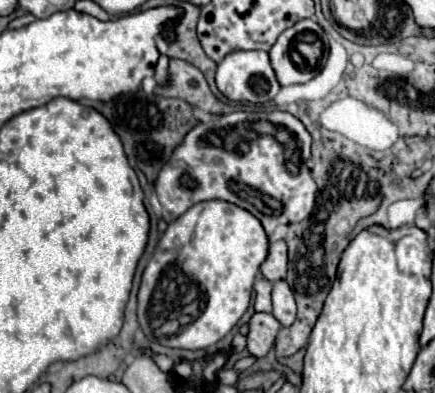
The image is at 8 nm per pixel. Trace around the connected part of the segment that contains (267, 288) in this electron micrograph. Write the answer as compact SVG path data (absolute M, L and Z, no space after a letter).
M257 280L255 282L255 312L271 312L271 282L269 280Z

